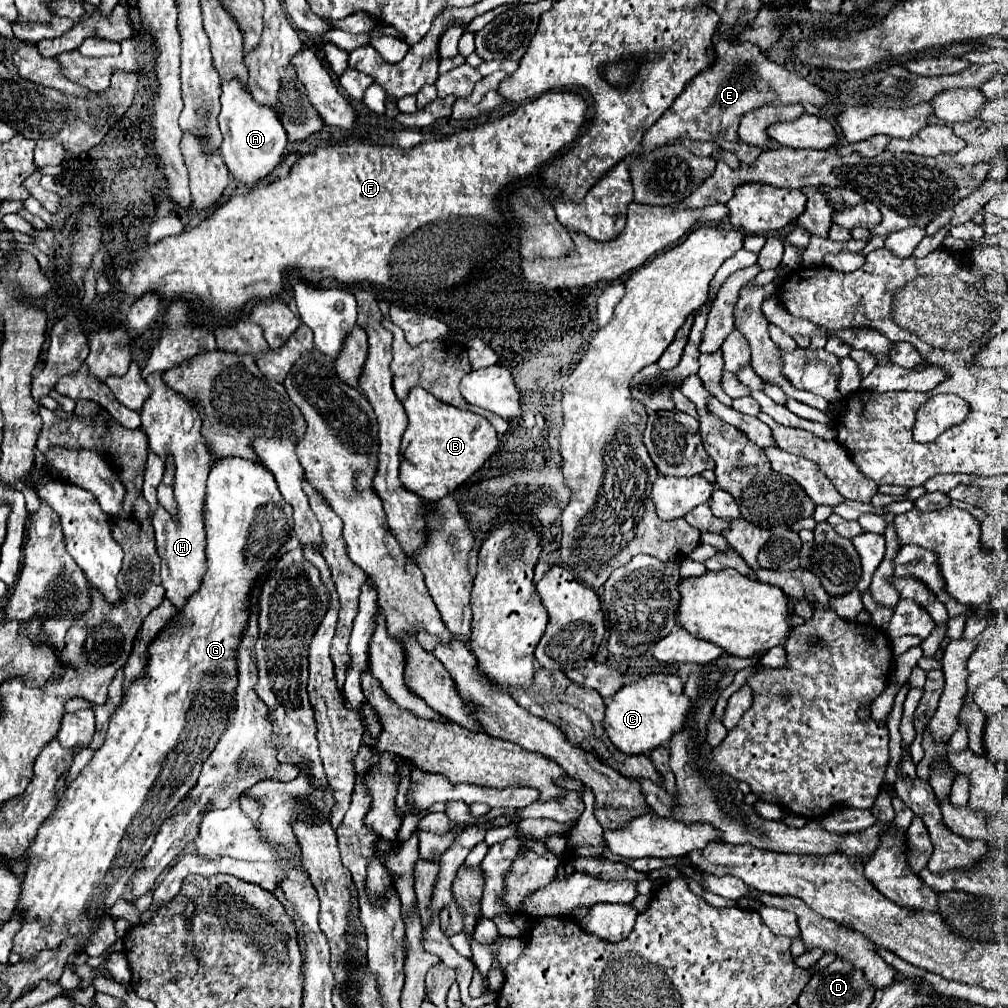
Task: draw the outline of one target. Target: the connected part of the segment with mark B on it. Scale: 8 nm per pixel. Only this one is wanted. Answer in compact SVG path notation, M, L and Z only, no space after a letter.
M421 387L409 393L403 407L409 425L401 441L401 483L427 501L437 501L455 491L483 467L499 445L497 431L485 417L443 403Z

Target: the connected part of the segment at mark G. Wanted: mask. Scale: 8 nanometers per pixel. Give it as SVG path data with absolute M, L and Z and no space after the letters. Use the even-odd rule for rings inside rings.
M229 457L211 467L203 509L207 533L205 577L201 579L197 593L193 593L173 615L169 625L165 625L167 629L149 643L143 677L125 687L121 705L109 721L105 743L95 751L79 777L67 783L57 809L39 829L29 849L23 891L19 897L19 909L27 915L27 923L23 923L13 939L13 951L23 959L31 959L43 949L57 949L65 937L77 933L93 933L93 939L85 947L85 953L91 957L101 957L119 941L115 923L109 917L105 917L99 927L93 921L121 897L125 883L135 873L135 865L149 853L157 829L195 787L203 761L213 753L221 733L229 725L233 695L239 681L237 645L241 645L241 637L249 623L251 593L265 565L277 555L283 543L287 543L291 515L291 505L283 501L275 477L265 465Z

